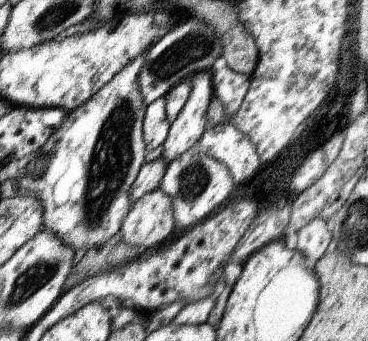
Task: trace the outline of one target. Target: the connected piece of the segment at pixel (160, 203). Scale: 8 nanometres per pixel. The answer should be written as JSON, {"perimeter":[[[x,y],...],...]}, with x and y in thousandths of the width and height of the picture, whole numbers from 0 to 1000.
{"perimeter":[[[429,551],[356,598],[326,680],[337,710],[386,727],[421,727],[427,713],[478,669],[470,581]]]}

